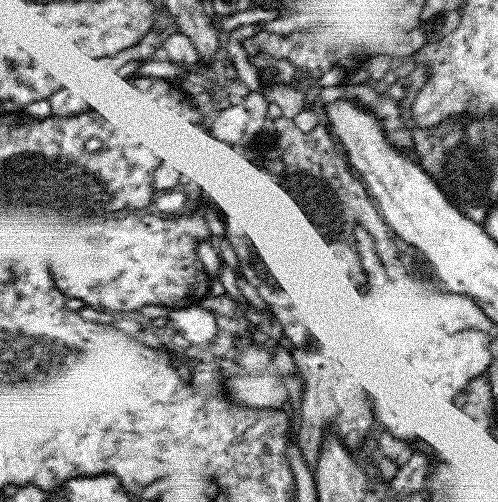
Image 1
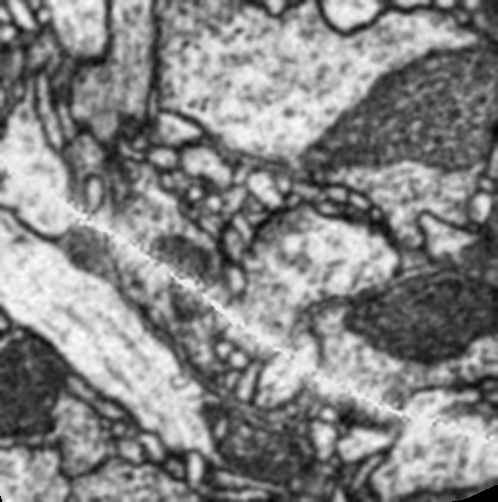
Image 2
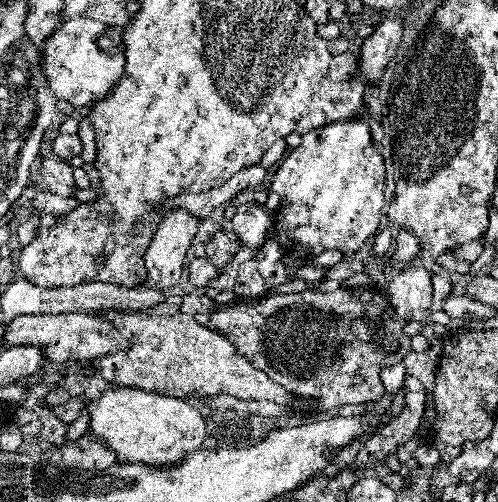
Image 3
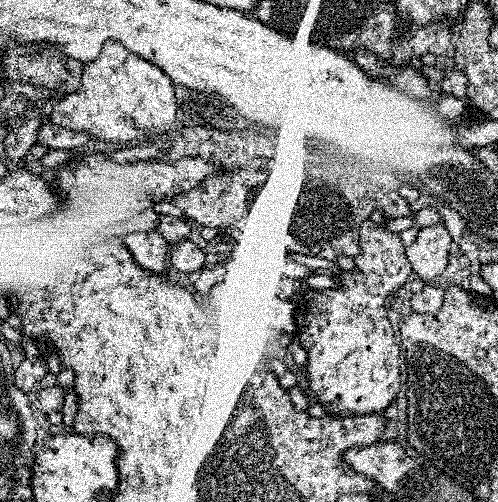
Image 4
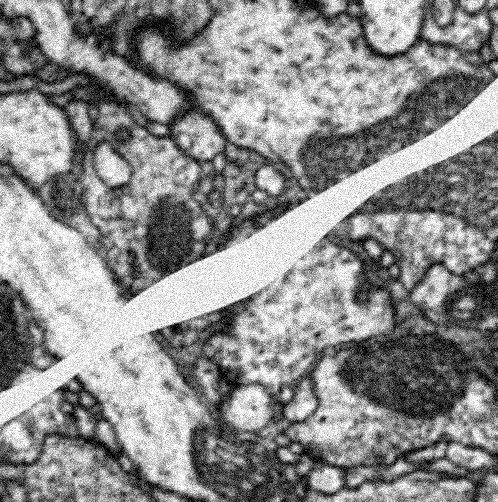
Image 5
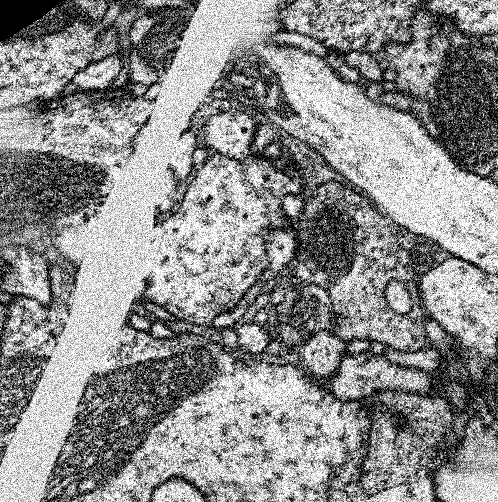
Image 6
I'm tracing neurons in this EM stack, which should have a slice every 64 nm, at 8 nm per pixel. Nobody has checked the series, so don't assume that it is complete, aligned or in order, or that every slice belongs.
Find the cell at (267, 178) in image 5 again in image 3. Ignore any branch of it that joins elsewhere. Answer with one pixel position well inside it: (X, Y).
(249, 224)

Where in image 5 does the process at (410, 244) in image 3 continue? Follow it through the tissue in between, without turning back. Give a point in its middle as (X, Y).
(301, 405)

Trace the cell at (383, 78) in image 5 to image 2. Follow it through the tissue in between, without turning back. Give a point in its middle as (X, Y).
(400, 110)

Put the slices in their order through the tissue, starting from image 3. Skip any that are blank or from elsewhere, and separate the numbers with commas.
3, 1, 4, 2, 6, 5

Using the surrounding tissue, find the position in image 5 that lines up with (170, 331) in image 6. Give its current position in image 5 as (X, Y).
(358, 239)

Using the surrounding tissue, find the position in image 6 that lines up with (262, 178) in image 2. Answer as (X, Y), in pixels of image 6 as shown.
(249, 343)

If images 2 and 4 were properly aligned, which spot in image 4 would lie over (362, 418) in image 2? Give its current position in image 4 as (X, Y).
(497, 308)

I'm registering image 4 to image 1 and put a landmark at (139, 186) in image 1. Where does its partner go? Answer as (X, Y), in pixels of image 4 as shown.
(425, 329)

